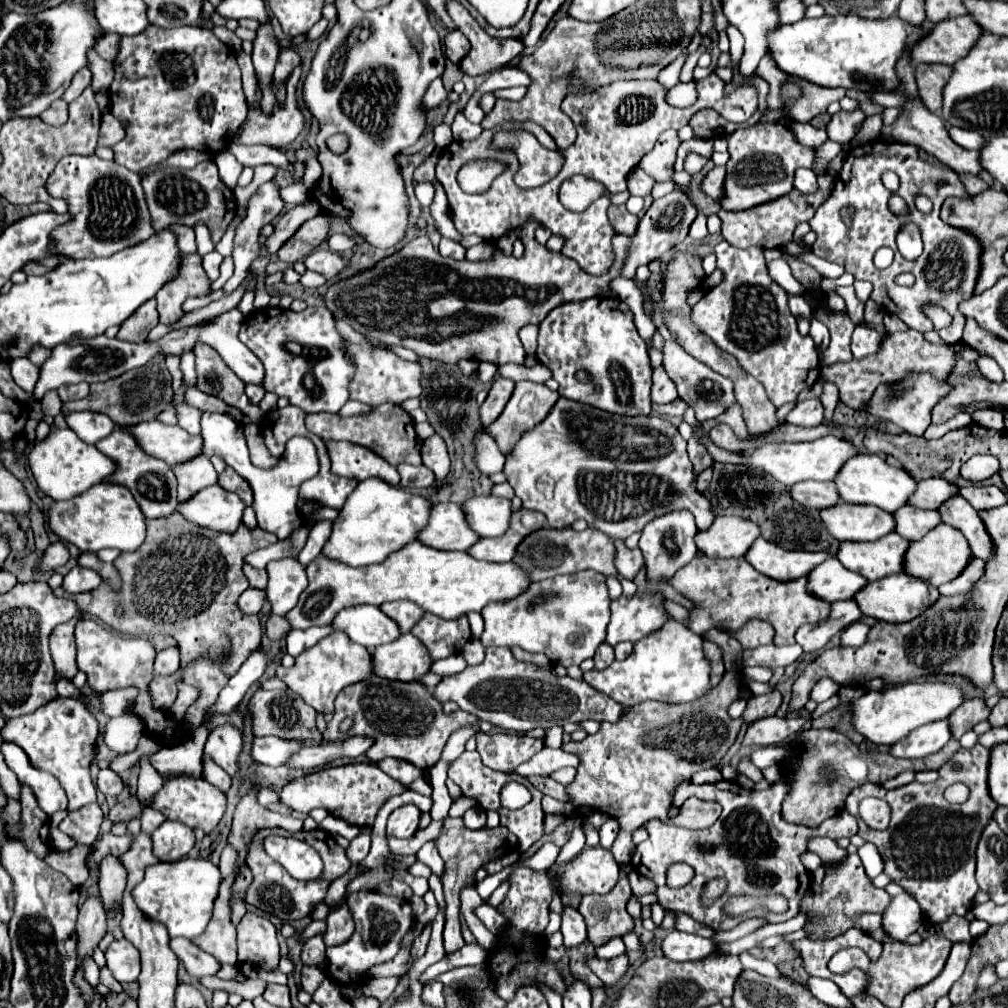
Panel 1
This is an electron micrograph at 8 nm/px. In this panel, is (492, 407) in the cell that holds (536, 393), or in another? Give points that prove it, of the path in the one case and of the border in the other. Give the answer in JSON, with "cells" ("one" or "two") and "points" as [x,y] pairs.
{"cells":"two","points":[[484,428],[492,424],[503,412],[507,401],[510,401],[515,383]]}

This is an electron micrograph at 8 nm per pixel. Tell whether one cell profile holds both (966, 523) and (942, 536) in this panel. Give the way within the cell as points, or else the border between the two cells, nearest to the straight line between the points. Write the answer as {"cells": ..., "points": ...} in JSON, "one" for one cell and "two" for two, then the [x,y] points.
{"cells":"two","points":[[943,523],[958,528],[966,536],[974,557]]}

